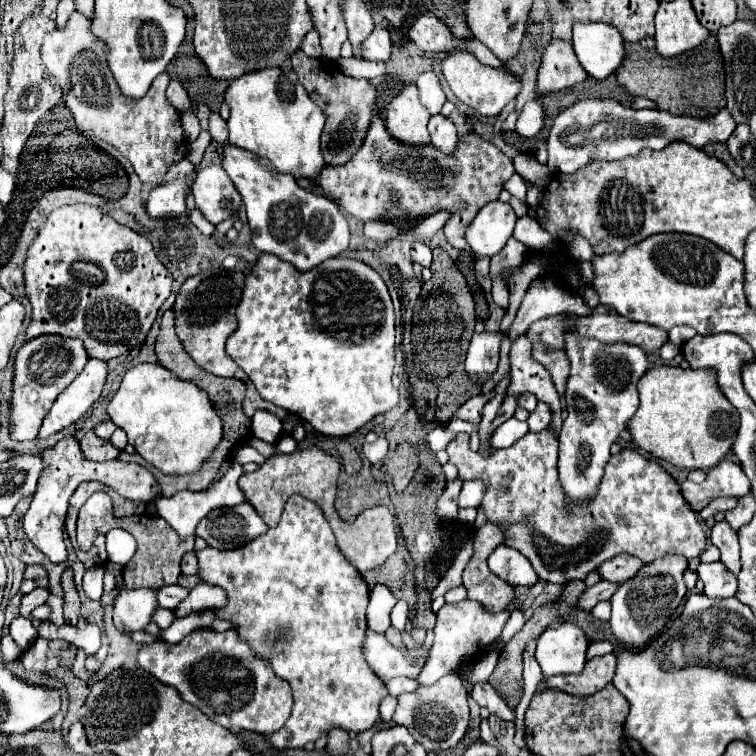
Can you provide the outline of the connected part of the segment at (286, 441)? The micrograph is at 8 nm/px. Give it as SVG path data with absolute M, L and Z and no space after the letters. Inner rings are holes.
M281 434L281 436L273 442L273 446L275 446L275 450L277 450L277 452L291 454L291 452L297 448L297 442L293 440L293 436L291 436L291 434Z

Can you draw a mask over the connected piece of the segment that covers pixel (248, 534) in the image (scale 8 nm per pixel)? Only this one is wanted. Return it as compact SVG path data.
M241 504L237 508L219 508L217 512L205 516L205 520L199 522L195 536L203 538L217 550L235 550L267 530L269 528L255 508L251 504Z

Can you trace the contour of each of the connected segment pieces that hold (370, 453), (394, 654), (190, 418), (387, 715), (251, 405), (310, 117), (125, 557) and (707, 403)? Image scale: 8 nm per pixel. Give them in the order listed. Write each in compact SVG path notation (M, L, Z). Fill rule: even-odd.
M381 436L381 438L377 438L377 442L373 442L373 444L363 444L363 454L367 456L367 460L369 460L371 464L381 462L381 460L387 456L387 440Z
M367 630L365 642L363 642L363 656L365 662L369 664L369 668L385 682L389 682L395 676L409 676L413 678L417 674L417 670L423 668L423 662L427 658L427 654L417 662L411 664L399 648L395 648L385 634L377 634L373 630Z
M137 364L131 368L109 402L111 420L127 432L129 444L149 464L167 476L197 474L215 454L223 438L223 422L209 402L209 394L189 380L173 376L161 364Z
M386 696L379 708L380 712L380 718L384 722L390 722L392 721L392 716L395 712L396 706L397 706L397 698L393 698L392 696Z
M209 270L209 272L201 272L197 276L191 276L183 282L177 300L175 300L175 330L177 336L181 338L181 342L185 344L187 352L191 354L191 358L205 368L211 374L217 376L235 376L239 380L243 380L247 384L247 394L243 400L243 412L247 418L253 416L255 410L267 410L279 418L287 418L289 412L265 402L259 392L253 388L249 376L245 376L245 372L241 372L241 368L233 362L231 356L227 356L225 352L225 340L229 338L229 334L237 328L237 318L235 318L235 310L241 302L243 296L243 288L245 288L245 272L237 272L237 270Z
M263 68L233 80L225 92L225 102L231 108L229 142L259 158L269 160L277 172L287 172L293 178L315 180L327 166L321 152L321 132L325 114L299 84L289 68Z
M109 530L107 532L107 554L109 554L109 560L119 564L119 566L125 566L131 556L135 554L135 538L125 532L125 530Z
M655 366L651 368L639 384L639 398L641 404L629 420L629 432L633 436L633 442L643 448L645 452L651 452L655 458L667 460L681 468L699 468L709 470L717 466L723 456L731 450L737 432L739 432L739 414L735 406L721 394L721 388L717 384L717 372L711 368L673 368L673 366Z

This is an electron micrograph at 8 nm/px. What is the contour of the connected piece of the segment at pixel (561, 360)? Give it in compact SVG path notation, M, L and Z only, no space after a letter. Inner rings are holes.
M533 348L533 358L549 370L559 396L563 396L565 388L567 388L567 378L569 378L569 360L567 360L565 352L553 352L547 348Z

